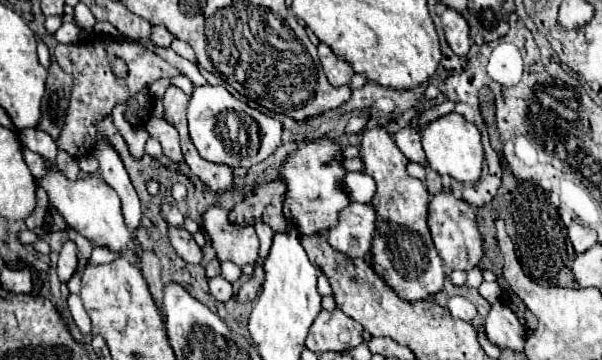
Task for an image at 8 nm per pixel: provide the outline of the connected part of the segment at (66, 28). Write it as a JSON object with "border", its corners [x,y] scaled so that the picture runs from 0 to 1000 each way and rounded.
{"border":[[[101,67],[101,78],[91,89],[91,106],[98,122],[121,122],[128,117],[135,83],[125,67]]]}

